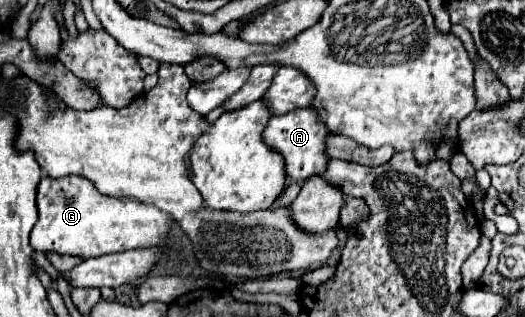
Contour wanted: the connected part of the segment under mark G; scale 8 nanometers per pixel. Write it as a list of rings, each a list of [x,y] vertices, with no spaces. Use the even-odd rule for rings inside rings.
[[[77,175],[63,179],[43,177],[37,191],[37,207],[41,213],[31,233],[31,247],[43,253],[79,255],[83,259],[153,247],[161,243],[173,225],[171,217],[155,205],[147,205],[131,197],[119,199],[103,195],[91,187],[91,181]]]

